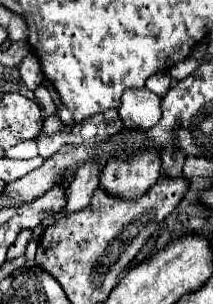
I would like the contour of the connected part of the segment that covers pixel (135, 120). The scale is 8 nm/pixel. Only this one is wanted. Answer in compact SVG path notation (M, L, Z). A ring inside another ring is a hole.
M127 89L121 97L119 117L123 121L121 133L139 131L145 133L147 129L155 127L161 119L161 97L143 89Z

